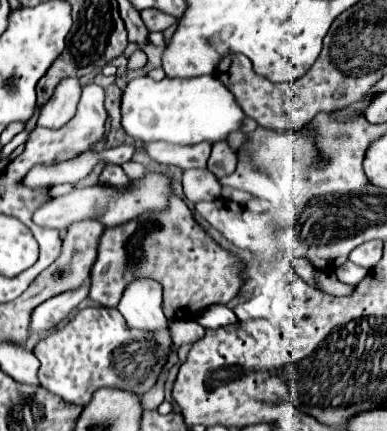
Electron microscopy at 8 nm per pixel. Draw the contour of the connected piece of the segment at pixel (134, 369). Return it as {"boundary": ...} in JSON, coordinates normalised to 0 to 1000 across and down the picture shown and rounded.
{"boundary":[[[269,710],[207,719],[171,756],[124,775],[88,803],[88,821],[103,835],[103,891],[165,928],[186,928],[186,937],[212,942],[238,928],[238,914],[253,900],[310,900],[357,919],[377,914],[408,891],[444,812],[450,798],[434,756],[398,775],[367,770],[357,761],[336,761],[305,715]]]}

